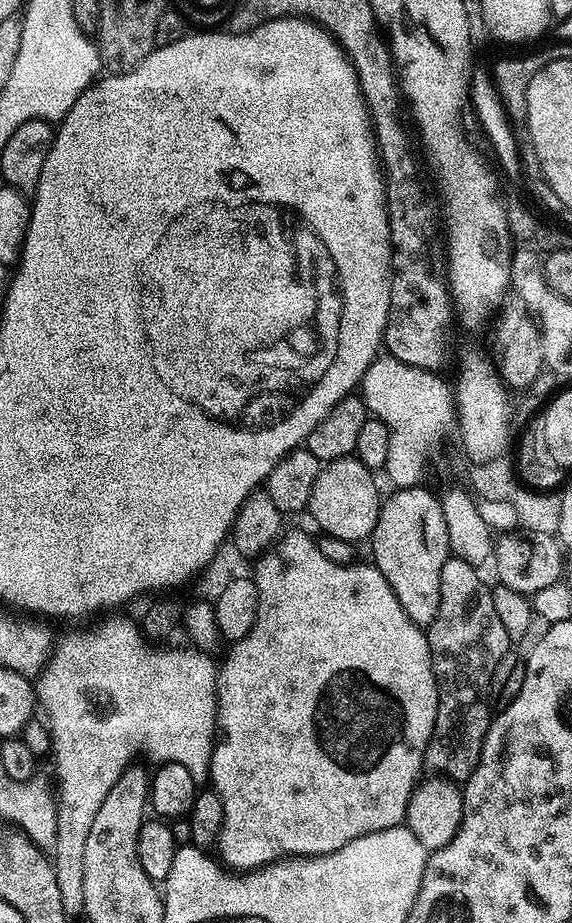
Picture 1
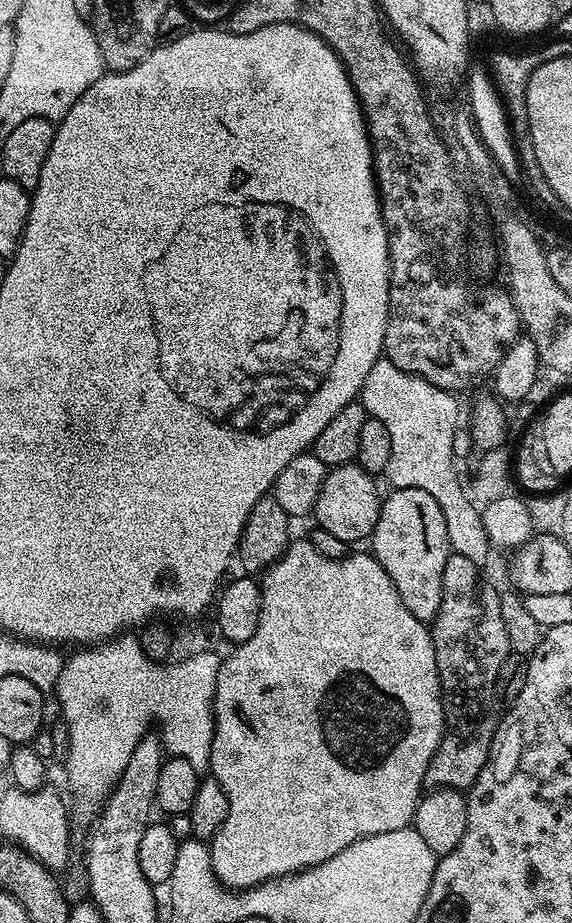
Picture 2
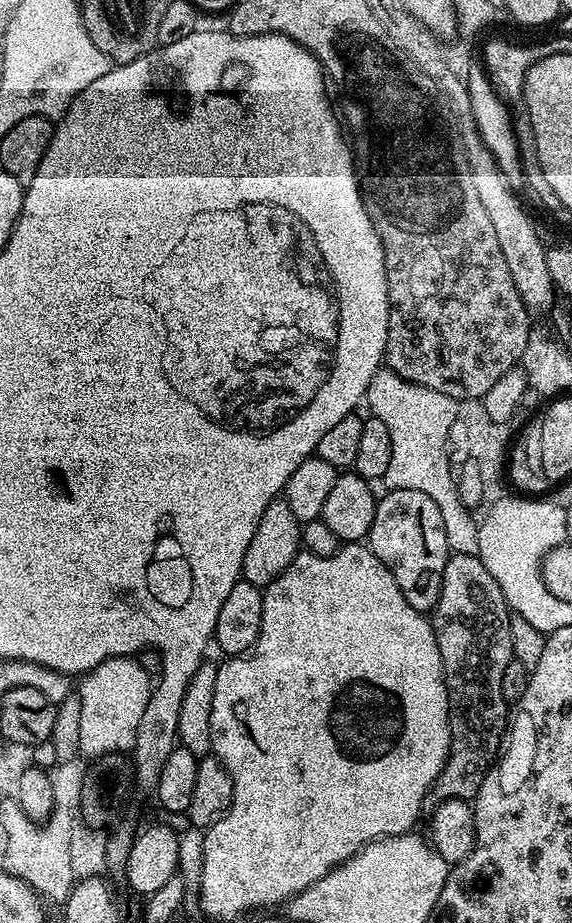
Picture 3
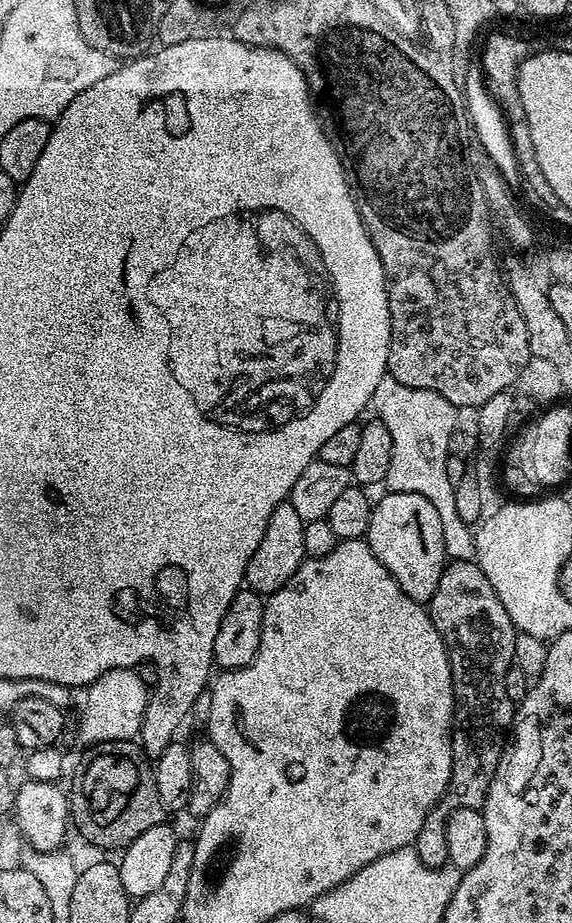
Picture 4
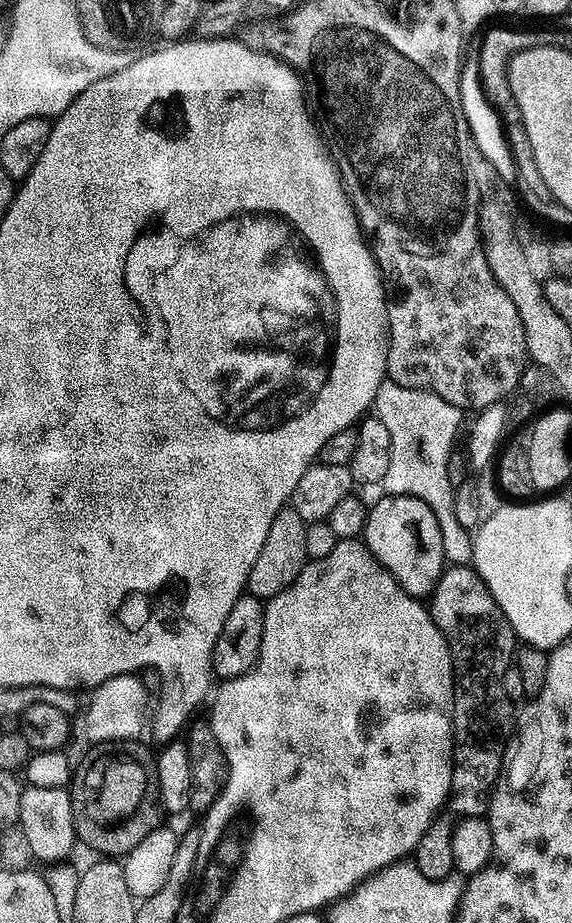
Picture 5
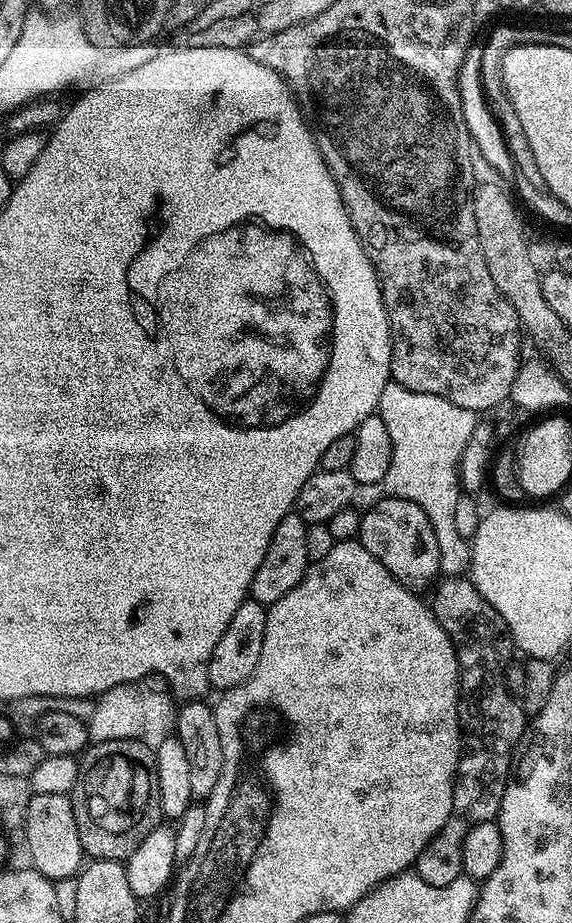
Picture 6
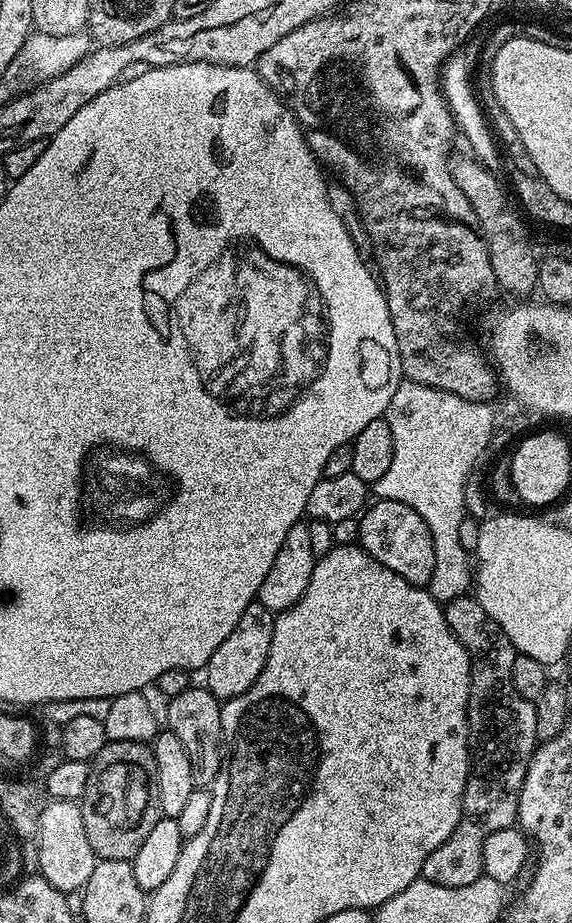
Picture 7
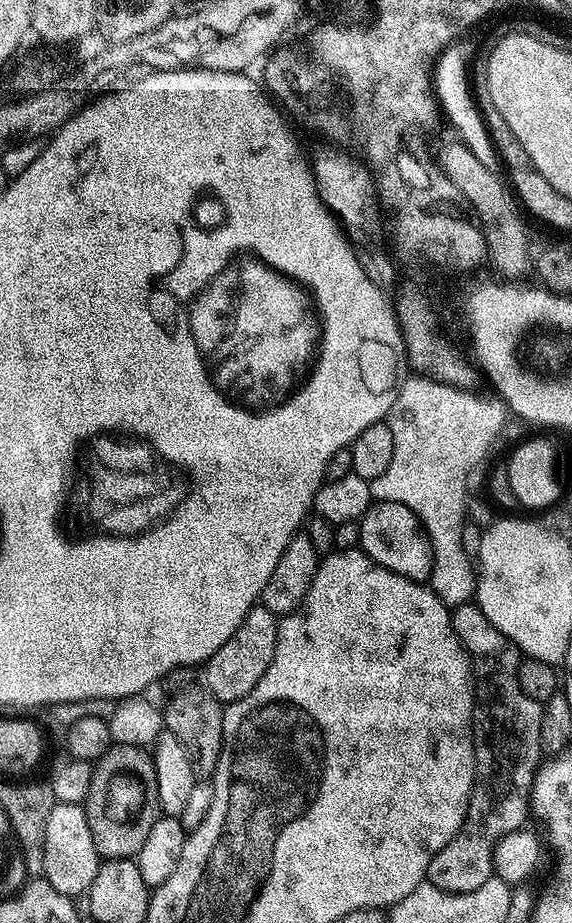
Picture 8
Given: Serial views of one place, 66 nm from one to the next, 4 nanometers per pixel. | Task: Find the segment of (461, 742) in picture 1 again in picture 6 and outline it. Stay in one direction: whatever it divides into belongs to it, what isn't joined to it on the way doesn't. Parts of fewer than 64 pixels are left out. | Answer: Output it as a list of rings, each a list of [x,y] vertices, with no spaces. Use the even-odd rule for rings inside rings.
[[[451,576],[441,579],[435,588],[436,593],[433,594],[432,600],[430,599],[432,613],[434,618],[438,618],[442,630],[446,630],[460,663],[462,755],[460,765],[456,767],[456,779],[452,785],[452,807],[455,815],[468,820],[469,825],[481,824],[487,820],[495,821],[500,815],[504,791],[509,786],[510,773],[514,768],[512,751],[524,736],[524,719],[526,719],[523,703],[509,692],[508,683],[504,677],[508,672],[508,665],[514,660],[512,636],[508,633],[502,614],[498,614],[498,610],[494,610],[494,606],[490,606],[486,598],[482,598],[482,594],[471,579],[464,576]]]

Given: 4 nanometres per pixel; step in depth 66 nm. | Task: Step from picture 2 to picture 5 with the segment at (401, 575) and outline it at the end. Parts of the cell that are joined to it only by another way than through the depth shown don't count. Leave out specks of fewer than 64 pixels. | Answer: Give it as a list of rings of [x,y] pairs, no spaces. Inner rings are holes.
[[[384,494],[381,497],[376,505],[368,508],[368,517],[362,533],[364,545],[372,551],[374,558],[378,558],[378,562],[382,562],[382,566],[394,577],[396,583],[402,586],[402,590],[417,598],[431,597],[446,567],[442,550],[442,530],[438,526],[438,518],[434,518],[434,512],[430,510],[430,506],[426,506],[426,502],[413,496]]]

